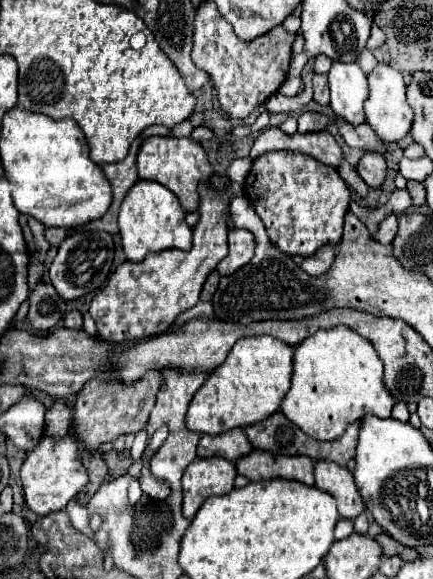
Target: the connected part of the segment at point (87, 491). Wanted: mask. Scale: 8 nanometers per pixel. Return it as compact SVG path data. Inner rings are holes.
M83 452L83 454L81 454L81 460L83 460L83 466L85 466L87 472L89 472L89 482L87 482L87 486L79 492L77 502L87 504L87 502L91 500L91 496L99 490L99 486L105 482L107 466L105 466L105 462L103 462L103 458L101 458L99 452L95 452L95 454Z

